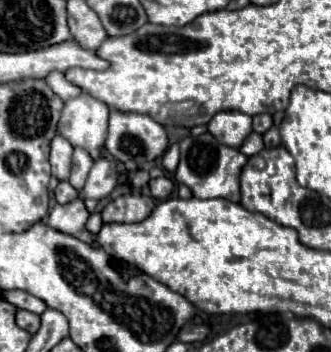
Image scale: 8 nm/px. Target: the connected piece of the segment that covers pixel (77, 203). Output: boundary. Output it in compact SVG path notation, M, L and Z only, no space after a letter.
M77 198L73 202L69 202L69 204L55 204L51 214L49 214L47 224L51 228L57 228L59 232L77 234L79 230L85 228L87 218L89 218L89 212L87 212L83 200Z

